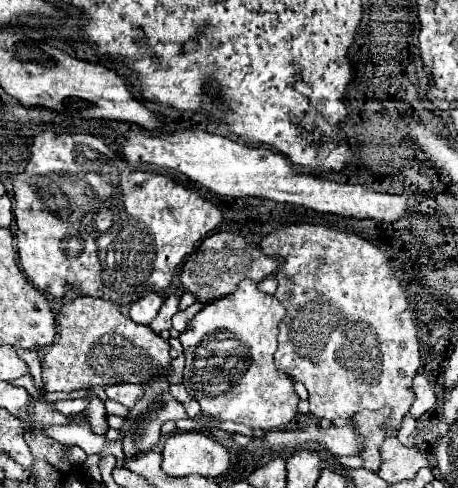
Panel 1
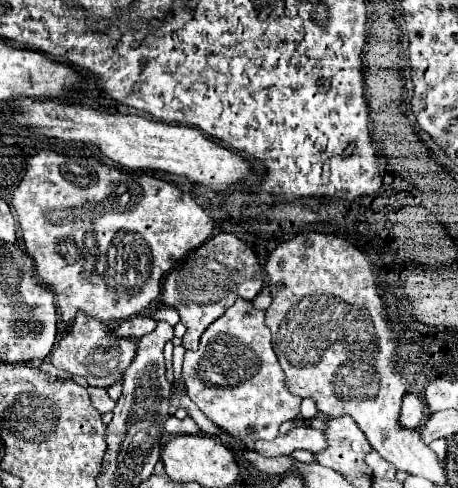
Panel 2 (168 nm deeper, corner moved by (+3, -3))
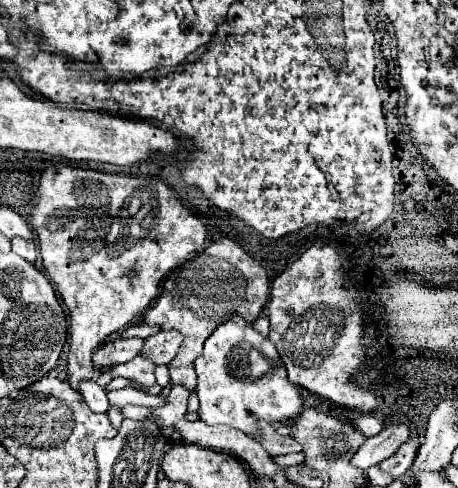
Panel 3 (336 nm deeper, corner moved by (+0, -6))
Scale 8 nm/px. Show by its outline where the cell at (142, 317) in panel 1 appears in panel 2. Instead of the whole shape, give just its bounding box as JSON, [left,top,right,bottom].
[116,316,156,340]

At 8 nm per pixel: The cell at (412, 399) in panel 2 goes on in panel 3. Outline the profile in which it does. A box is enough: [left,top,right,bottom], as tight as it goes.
[353,423,411,469]

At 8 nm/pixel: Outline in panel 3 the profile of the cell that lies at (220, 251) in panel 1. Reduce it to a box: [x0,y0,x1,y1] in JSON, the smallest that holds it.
[145,239,269,389]

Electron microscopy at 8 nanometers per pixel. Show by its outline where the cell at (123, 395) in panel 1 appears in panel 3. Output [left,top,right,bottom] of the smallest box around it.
[107,387,167,407]

